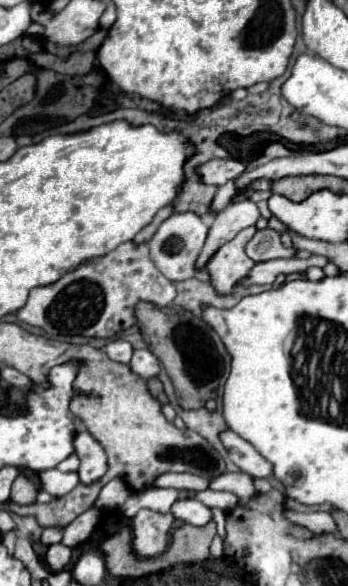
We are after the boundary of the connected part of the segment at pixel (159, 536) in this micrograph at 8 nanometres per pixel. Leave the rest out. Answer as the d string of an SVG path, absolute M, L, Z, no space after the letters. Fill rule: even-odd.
M141 509L133 521L133 549L139 557L153 557L165 551L169 543L169 529L173 525L173 513L155 513Z

